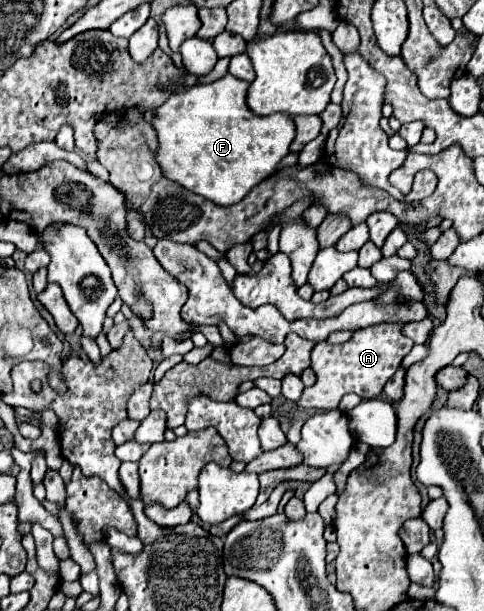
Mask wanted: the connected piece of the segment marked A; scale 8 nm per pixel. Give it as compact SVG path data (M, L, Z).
M383 323L367 329L357 329L347 343L331 345L321 341L311 353L311 369L317 375L313 387L305 387L301 399L295 403L297 409L337 409L339 401L347 393L357 393L361 399L379 397L383 385L401 367L403 357L411 351L413 341L401 333L401 323Z

